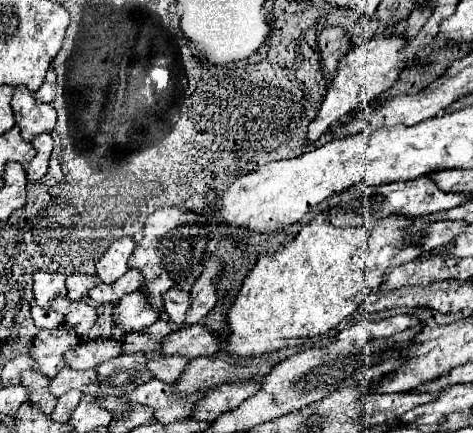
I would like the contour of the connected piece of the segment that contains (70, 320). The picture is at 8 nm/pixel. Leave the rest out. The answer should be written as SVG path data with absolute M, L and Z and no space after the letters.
M57 297L50 302L52 310L65 316L65 326L71 326L77 334L85 334L97 320L95 308L85 302L71 302L67 297Z

